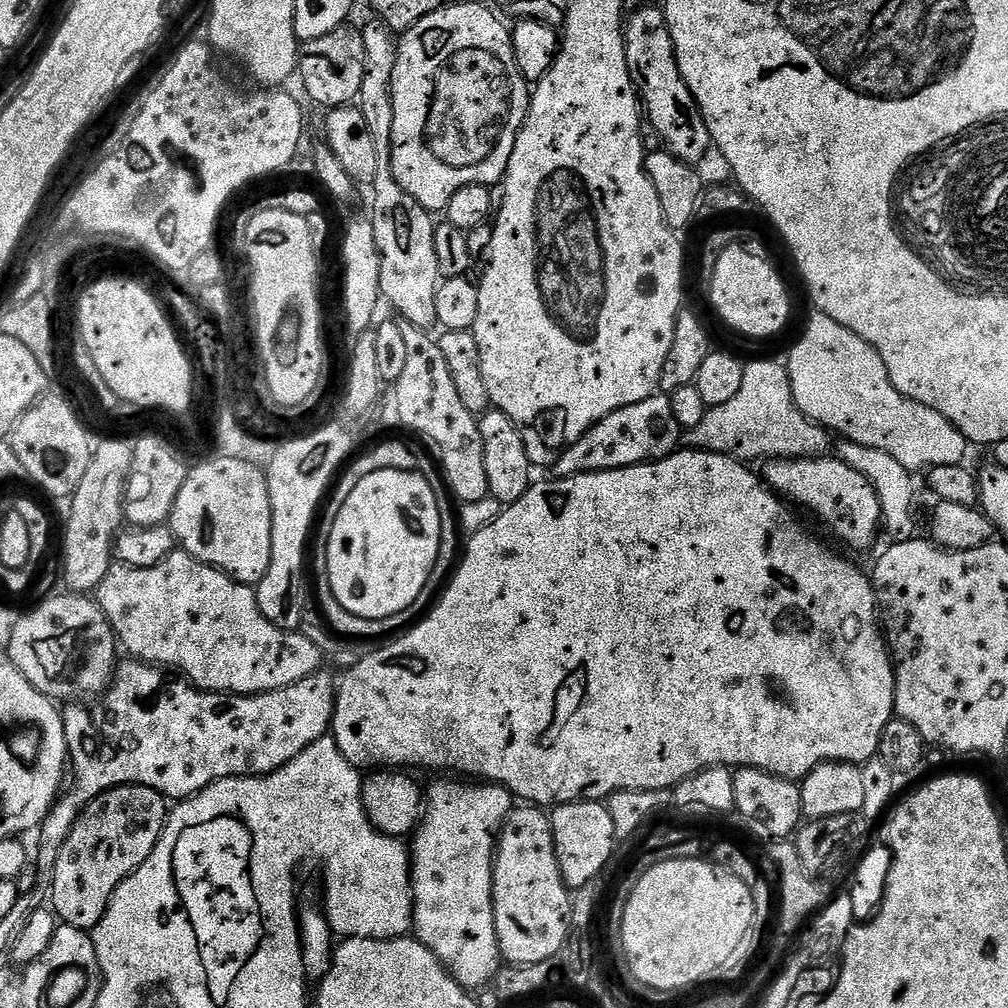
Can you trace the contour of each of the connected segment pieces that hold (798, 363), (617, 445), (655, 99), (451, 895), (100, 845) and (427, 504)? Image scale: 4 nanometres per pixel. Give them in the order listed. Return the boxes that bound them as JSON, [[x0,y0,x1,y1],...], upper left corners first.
[[786,311,970,474],[555,394,682,478],[624,7,712,166],[410,780,514,990],[50,784,169,928],[327,470,440,620]]

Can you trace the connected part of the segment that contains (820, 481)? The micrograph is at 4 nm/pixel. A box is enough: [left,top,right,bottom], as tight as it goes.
[762,458,881,552]

